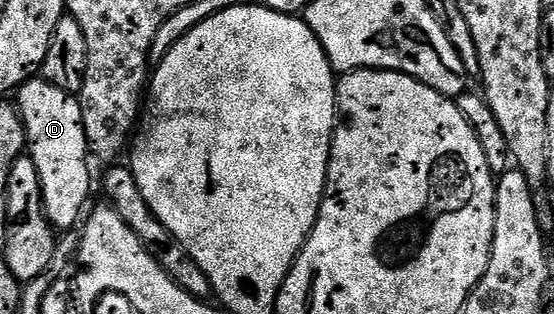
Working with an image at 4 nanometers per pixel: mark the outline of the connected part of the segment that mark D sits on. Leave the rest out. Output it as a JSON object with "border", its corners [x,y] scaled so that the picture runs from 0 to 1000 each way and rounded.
{"border":[[[63,242],[32,277],[29,334],[47,411],[51,497],[65,522],[69,580],[76,592],[83,697],[99,736],[135,729],[162,631],[164,506],[159,500],[159,455],[148,392],[146,322],[132,299],[117,299],[81,248]]]}

